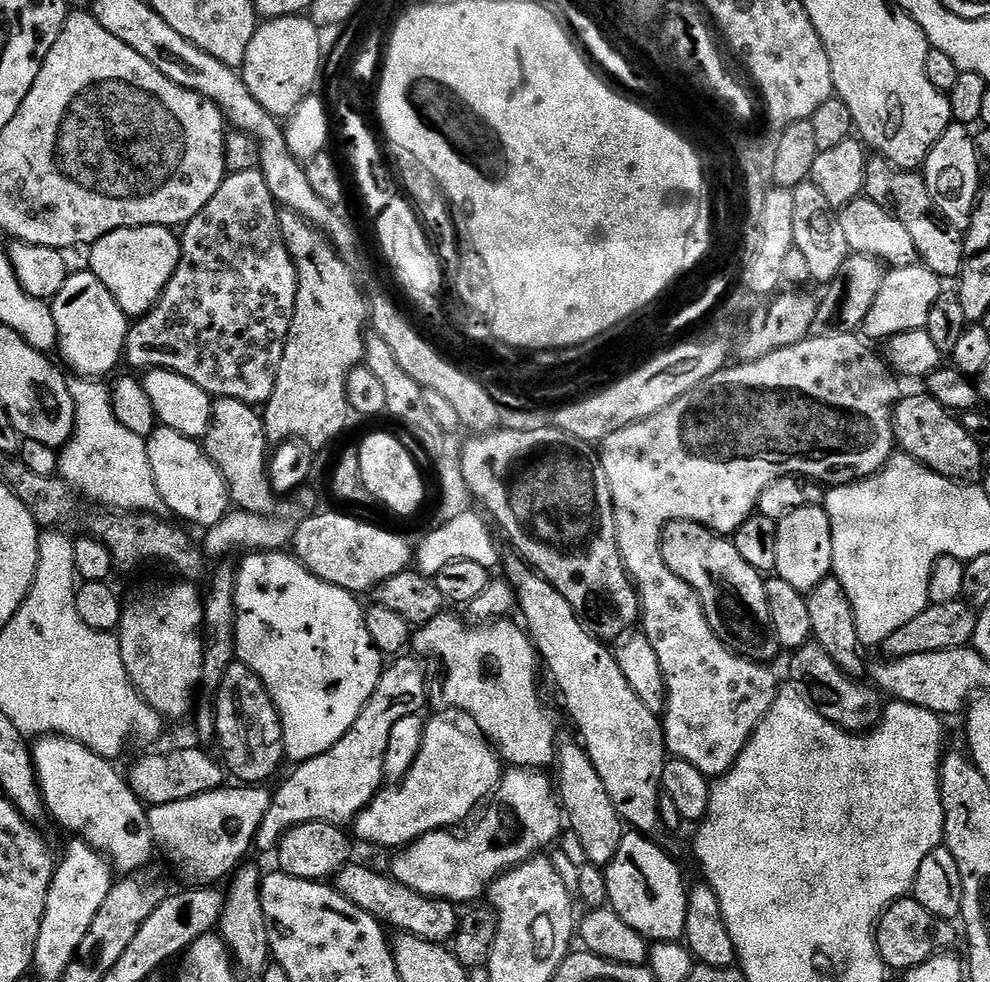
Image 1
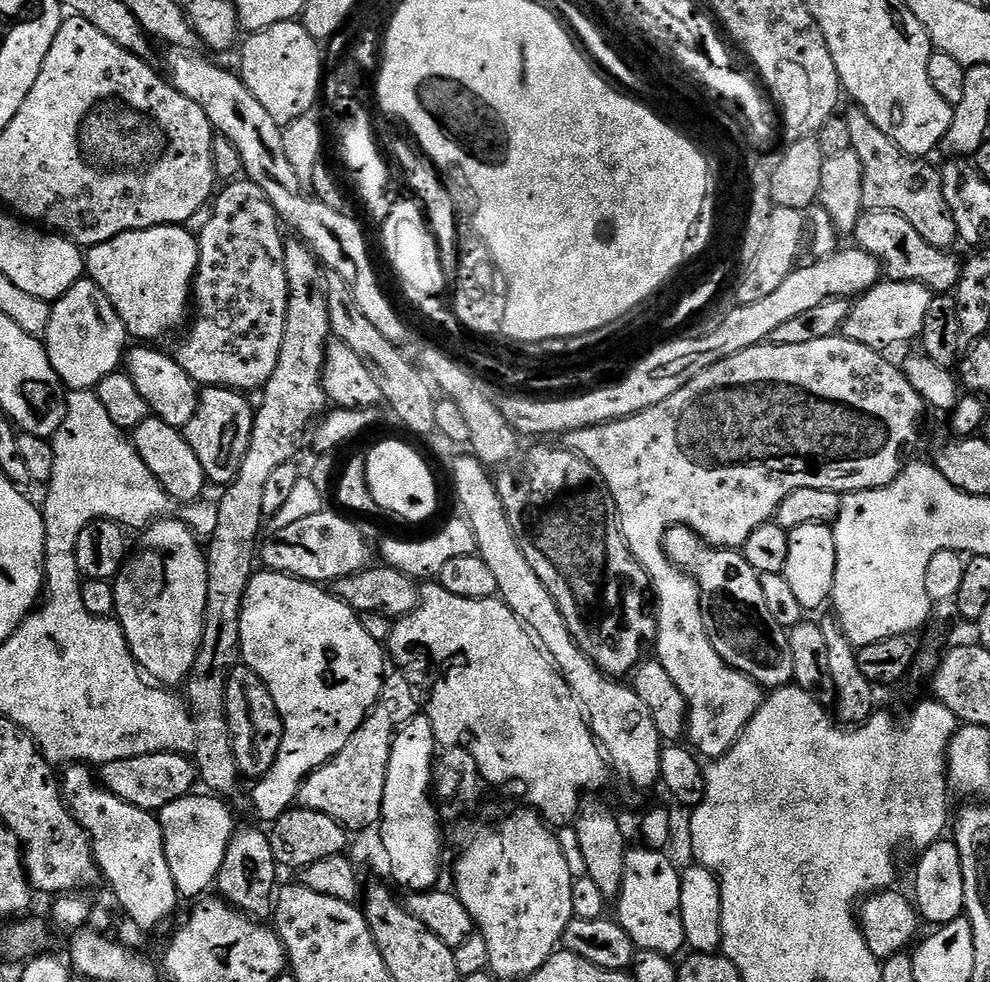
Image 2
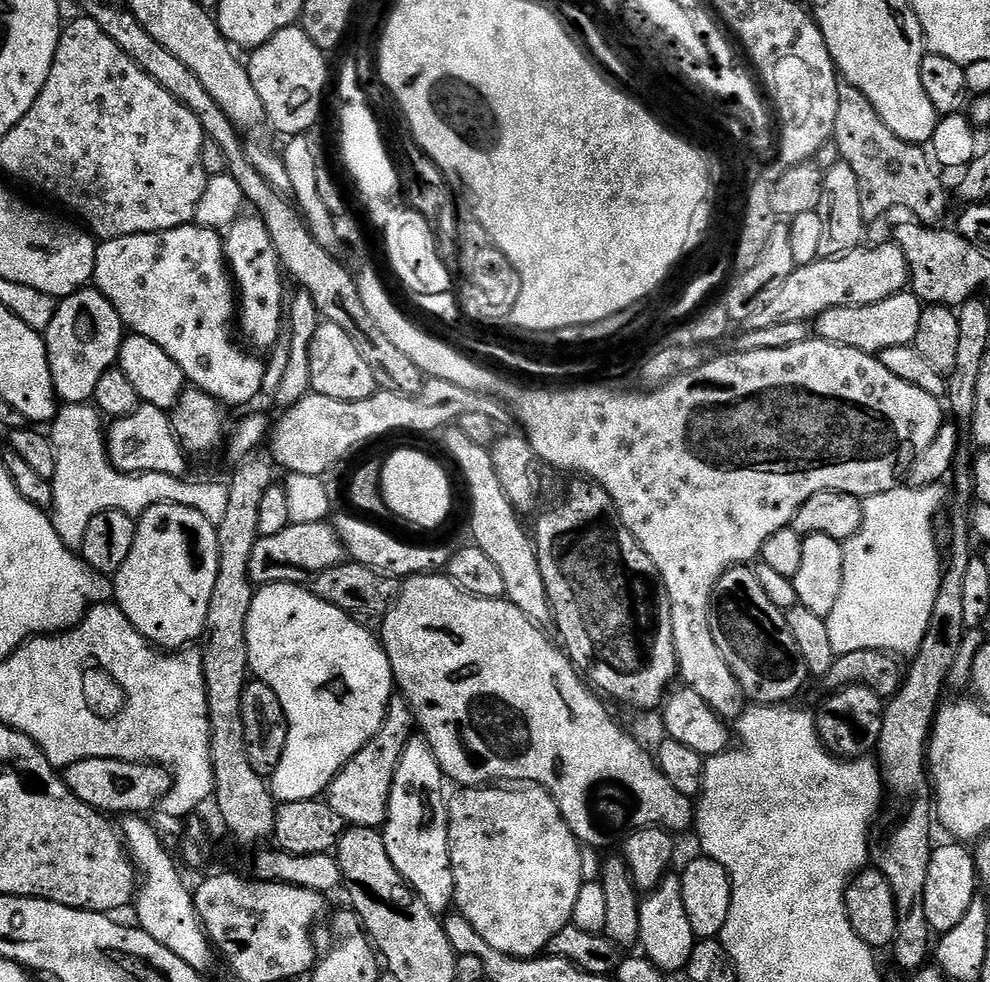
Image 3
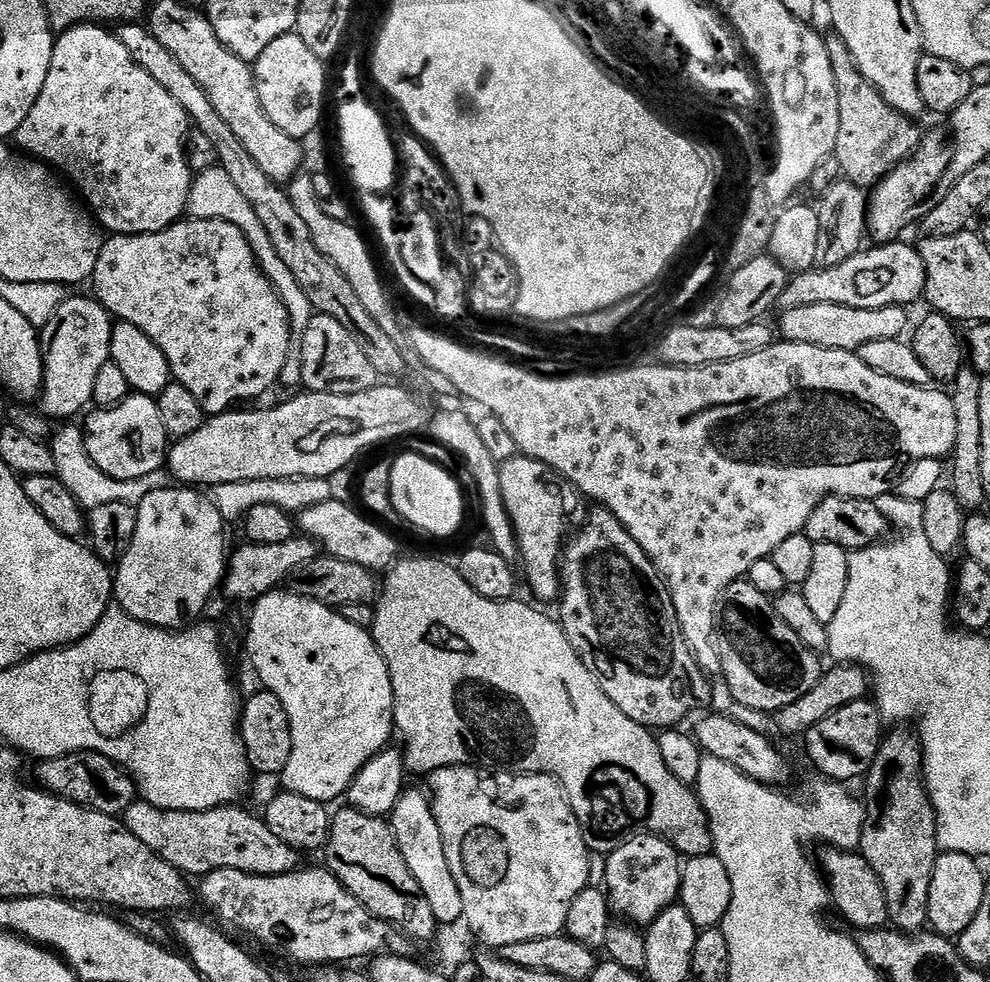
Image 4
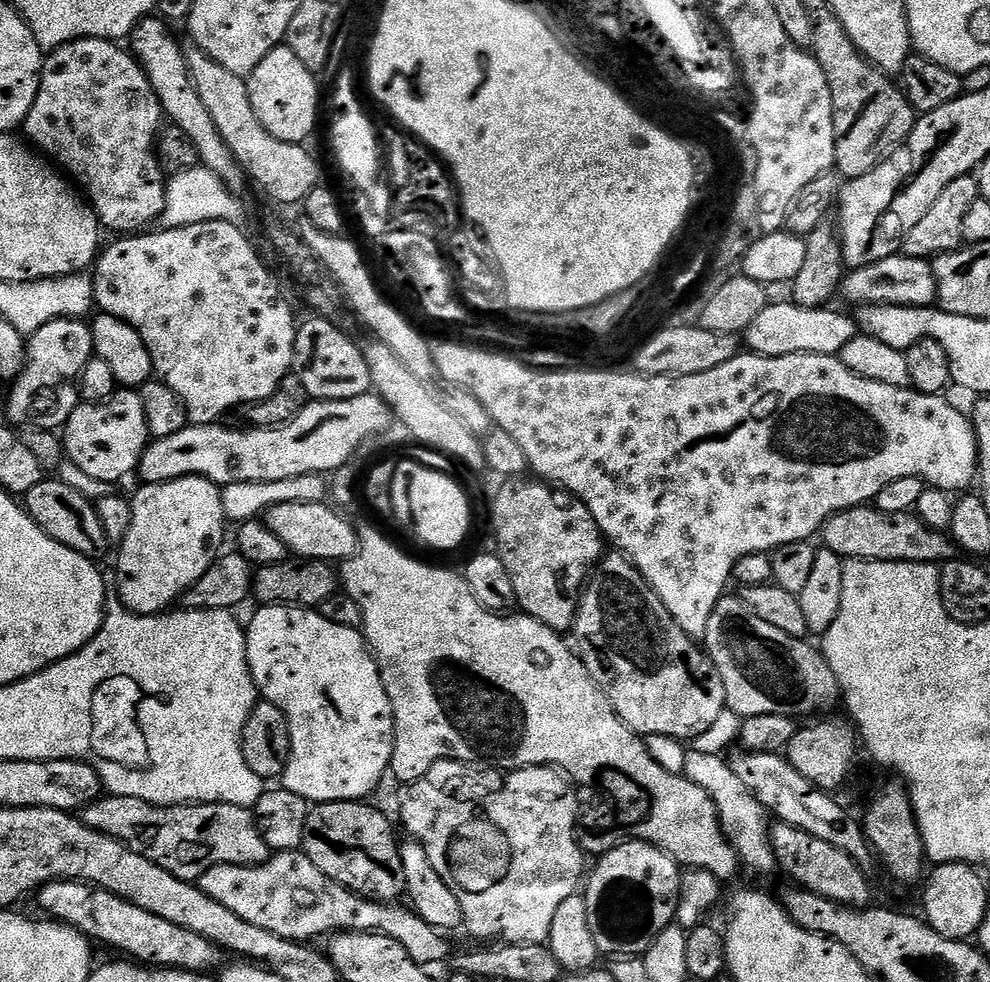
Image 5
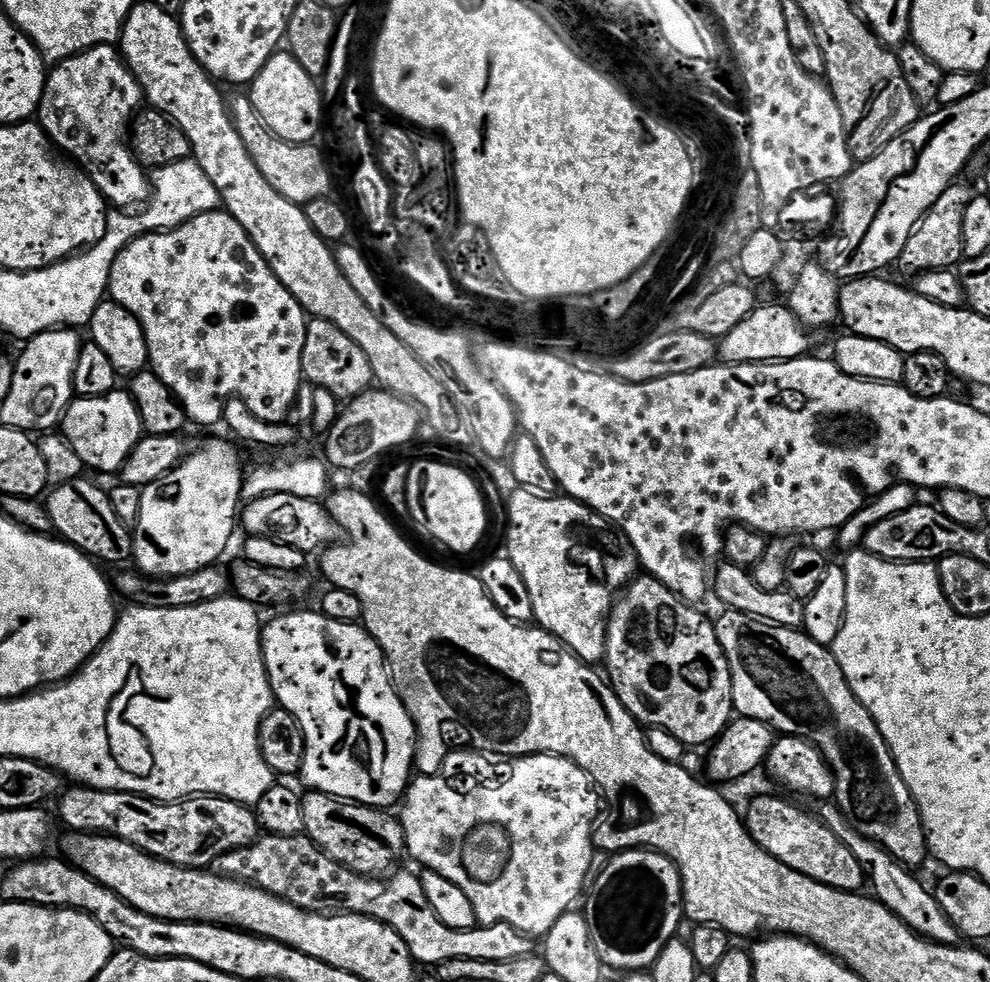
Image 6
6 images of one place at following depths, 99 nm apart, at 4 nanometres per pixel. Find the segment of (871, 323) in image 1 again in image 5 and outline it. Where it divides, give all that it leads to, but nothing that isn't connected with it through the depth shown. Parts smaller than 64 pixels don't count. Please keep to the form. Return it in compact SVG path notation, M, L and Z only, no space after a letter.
M770 302L750 322L746 333L746 348L749 353L758 356L785 356L809 352L823 356L839 356L840 351L858 335L858 324L844 312L835 312L832 306L807 308L804 304L789 302L776 304Z

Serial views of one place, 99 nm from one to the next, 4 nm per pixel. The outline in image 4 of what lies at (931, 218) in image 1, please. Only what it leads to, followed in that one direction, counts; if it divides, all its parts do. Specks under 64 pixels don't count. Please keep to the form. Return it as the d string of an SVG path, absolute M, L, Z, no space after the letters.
M827 37L830 66L838 86L838 142L834 158L840 167L841 177L865 190L880 183L892 169L907 160L922 143L922 131L909 117L903 116L880 91L856 69L848 47L840 37Z

